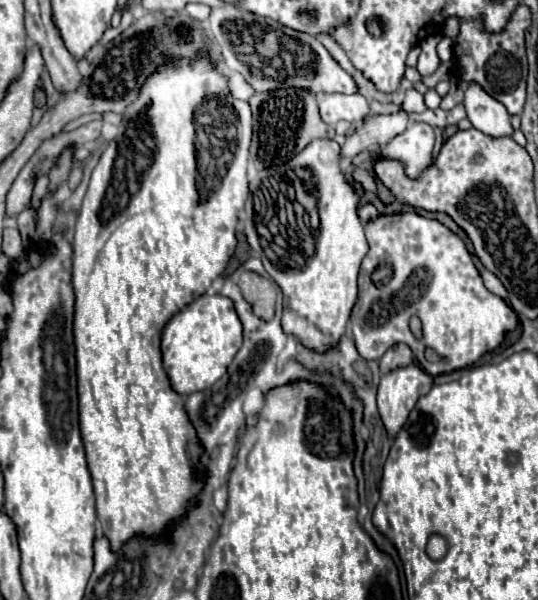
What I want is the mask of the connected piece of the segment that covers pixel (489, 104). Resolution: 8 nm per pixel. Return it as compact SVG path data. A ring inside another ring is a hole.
M477 83L467 85L463 105L475 129L491 137L509 137L513 133L505 107L497 103L497 99L493 99L489 93L485 93L483 87L477 87Z

